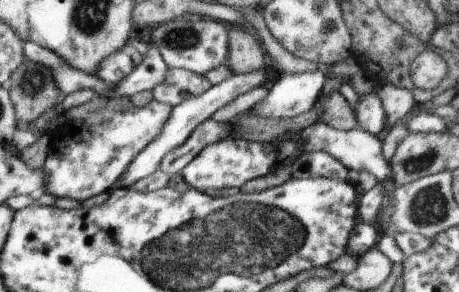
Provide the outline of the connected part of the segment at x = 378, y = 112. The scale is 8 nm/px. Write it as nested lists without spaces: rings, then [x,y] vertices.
[[[375,90],[366,91],[359,97],[358,105],[356,105],[359,127],[379,138],[386,125],[386,113],[384,113],[381,99]]]

